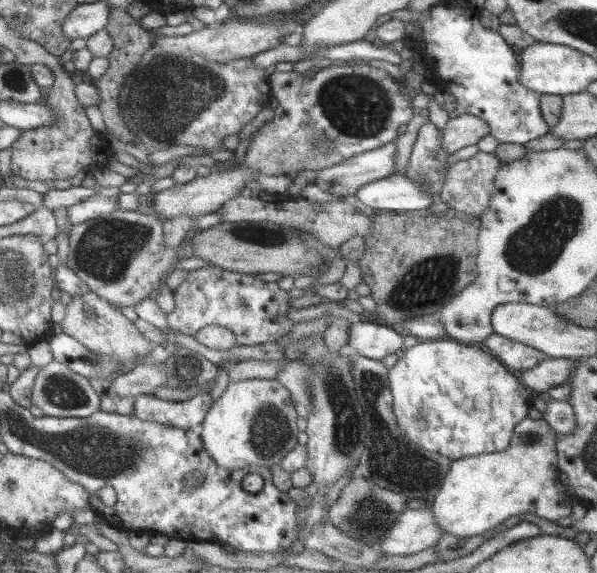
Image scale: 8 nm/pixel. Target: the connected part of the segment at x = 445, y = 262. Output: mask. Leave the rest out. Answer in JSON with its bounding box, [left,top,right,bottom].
[357,208,478,328]

